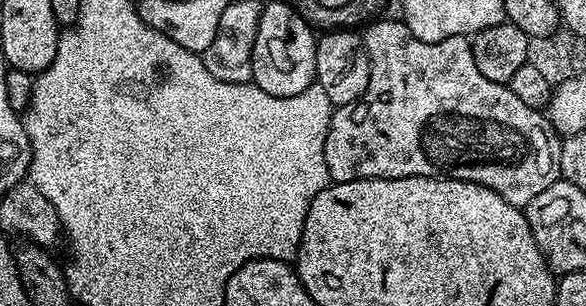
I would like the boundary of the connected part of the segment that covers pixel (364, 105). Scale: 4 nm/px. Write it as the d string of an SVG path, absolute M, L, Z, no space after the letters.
M376 18L366 24L365 30L362 32L363 44L371 62L369 85L356 103L334 108L332 120L329 122L329 133L325 137L325 165L328 176L337 183L354 179L396 179L397 177L413 177L414 175L464 179L470 183L485 185L489 189L493 189L493 193L505 197L505 201L509 201L515 207L525 208L527 203L533 201L545 189L549 189L560 178L559 144L561 139L556 132L552 131L546 114L540 108L525 105L525 101L521 101L521 97L517 97L511 92L510 86L494 83L481 77L481 69L477 69L477 65L473 61L470 38L462 35L448 35L447 39L440 43L426 43L407 28L406 22L396 19Z

